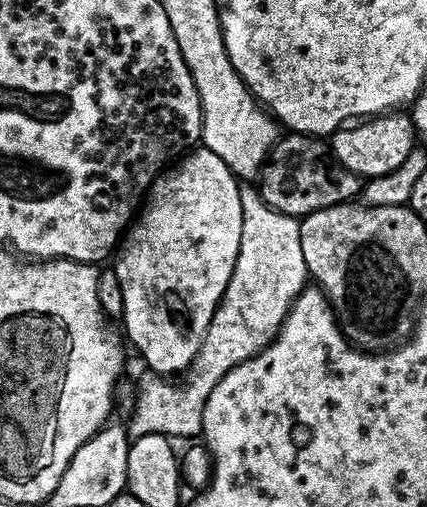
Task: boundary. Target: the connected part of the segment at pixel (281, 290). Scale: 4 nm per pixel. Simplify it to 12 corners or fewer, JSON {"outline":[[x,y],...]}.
{"outline":[[240,185],[240,252],[182,383],[138,382],[129,437],[201,435],[204,402],[308,282],[299,219]]}

